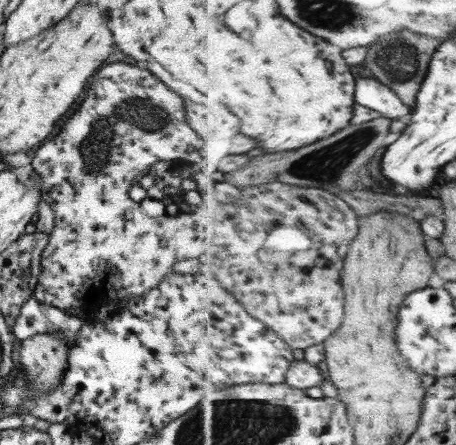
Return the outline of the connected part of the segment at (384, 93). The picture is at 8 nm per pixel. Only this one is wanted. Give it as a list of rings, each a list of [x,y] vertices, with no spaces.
[[[375,77],[355,80],[355,92],[355,100],[359,104],[376,110],[393,121],[403,118],[405,114],[411,114],[411,107]]]

